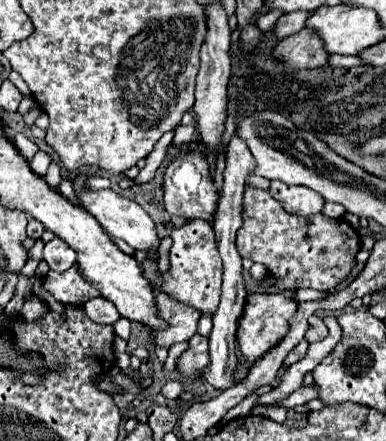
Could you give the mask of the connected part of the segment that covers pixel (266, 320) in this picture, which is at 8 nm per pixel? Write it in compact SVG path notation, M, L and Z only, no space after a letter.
M254 293L248 297L248 305L244 307L244 315L240 317L238 325L238 345L244 355L244 359L252 365L256 363L270 347L274 347L286 333L288 333L288 321L296 313L296 301L284 297L284 295L268 295L268 293Z

